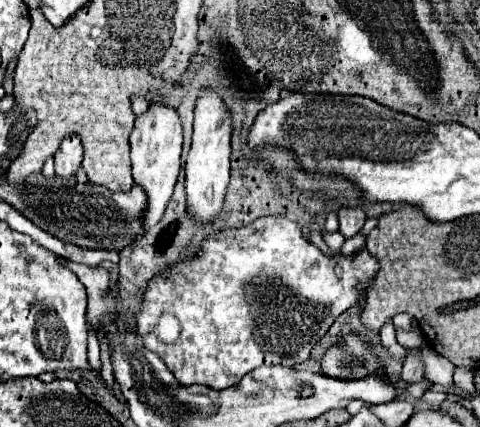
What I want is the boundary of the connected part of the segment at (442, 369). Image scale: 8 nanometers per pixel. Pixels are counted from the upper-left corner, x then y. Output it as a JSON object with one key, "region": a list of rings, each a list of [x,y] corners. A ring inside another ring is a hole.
{"region":[[[430,346],[422,348],[422,356],[420,356],[422,364],[424,364],[424,378],[428,378],[430,382],[438,382],[442,386],[452,386],[452,372],[454,366],[444,358],[438,356]]]}

